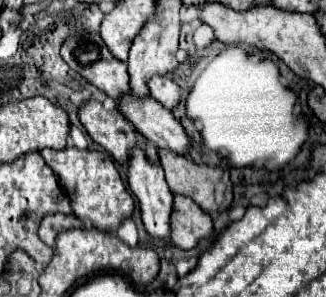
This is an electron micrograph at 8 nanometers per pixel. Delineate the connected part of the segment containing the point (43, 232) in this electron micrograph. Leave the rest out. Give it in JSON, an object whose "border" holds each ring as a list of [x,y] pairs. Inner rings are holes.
{"border":[[[54,214],[54,216],[46,216],[40,224],[40,238],[42,242],[46,242],[48,246],[54,246],[54,240],[60,232],[66,230],[74,230],[74,228],[84,228],[84,224],[76,218],[76,216],[64,216],[64,214]]]}

